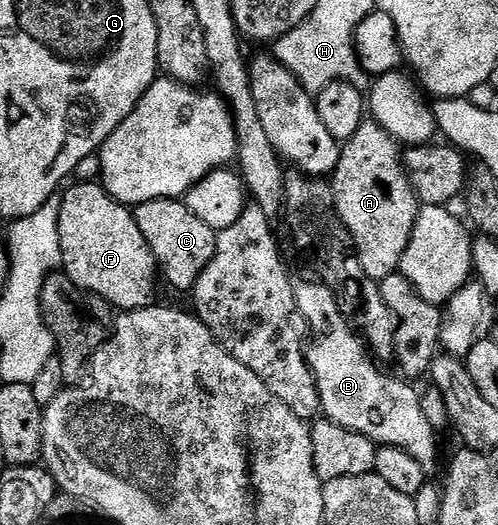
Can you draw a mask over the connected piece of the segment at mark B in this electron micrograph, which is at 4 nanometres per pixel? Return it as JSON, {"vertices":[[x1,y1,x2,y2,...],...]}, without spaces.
{"vertices":[[313,281,298,284,295,292,297,312,303,315,307,330,305,361,317,384,324,420,339,423,339,427,347,427,347,431,359,431,359,435,367,435,378,447,386,445,407,451,425,474,433,475,437,469,439,433,427,423,427,415,423,415,421,393,413,390,408,380,396,381,381,370,384,368,374,360,357,330,342,315,335,295,327,286]]}

